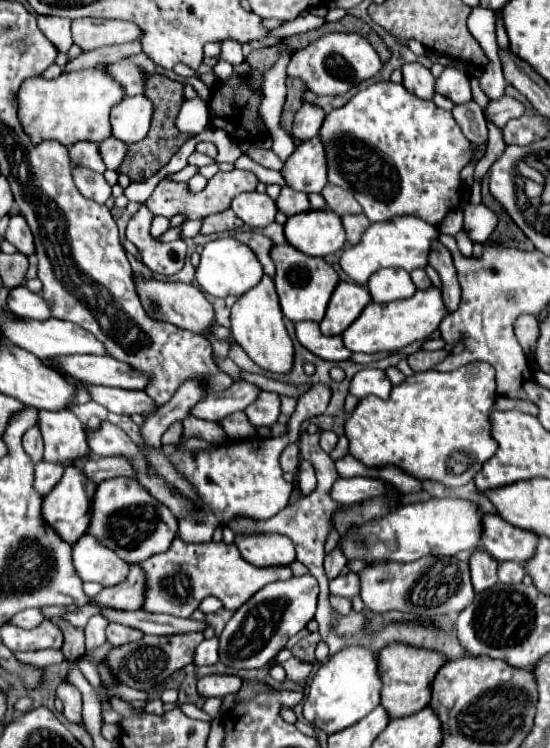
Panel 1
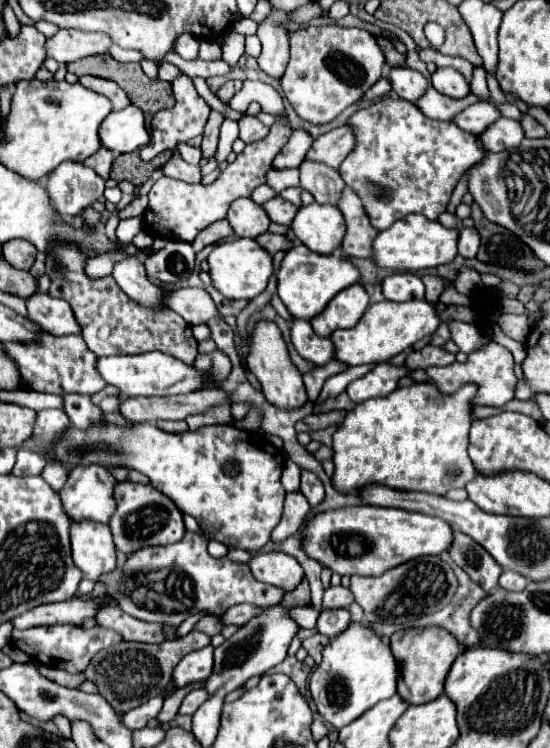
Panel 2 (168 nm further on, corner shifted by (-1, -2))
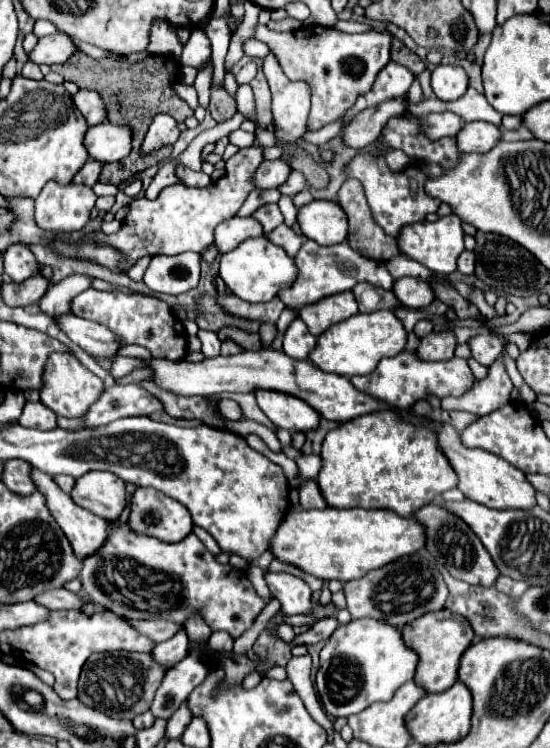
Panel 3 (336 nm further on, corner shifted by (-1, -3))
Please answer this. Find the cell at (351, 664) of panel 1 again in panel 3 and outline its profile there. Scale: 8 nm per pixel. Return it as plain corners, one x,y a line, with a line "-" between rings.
371,618
351,620
347,626
339,626
333,636
327,640
327,644
321,650
321,666
315,678
315,690
319,694
319,700
325,708
325,712
333,718
347,718
351,714
357,714
371,706
373,702
389,702
393,694
397,692
403,682
409,682
415,674
417,666
417,654
405,646
401,632
397,632
393,626
375,622

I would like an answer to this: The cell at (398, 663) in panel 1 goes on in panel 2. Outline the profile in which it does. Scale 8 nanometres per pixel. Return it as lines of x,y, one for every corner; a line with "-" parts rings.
415,627
415,629
399,629
391,635
391,651
395,659
401,659
401,679
397,693
409,701
411,705
427,703
437,699
443,693
445,677
459,655
459,643
451,633
439,627

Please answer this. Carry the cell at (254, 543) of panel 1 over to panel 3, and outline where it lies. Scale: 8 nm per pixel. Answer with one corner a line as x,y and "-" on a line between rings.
265,572
271,596
281,602
283,614
311,612
311,588
305,580
287,572

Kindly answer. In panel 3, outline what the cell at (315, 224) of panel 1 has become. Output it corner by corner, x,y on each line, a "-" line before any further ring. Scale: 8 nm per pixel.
313,200
299,208
301,232
319,246
333,246
347,240
347,216
337,202

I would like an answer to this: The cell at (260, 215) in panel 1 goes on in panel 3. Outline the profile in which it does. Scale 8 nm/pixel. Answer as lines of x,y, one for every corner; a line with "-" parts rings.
233,216
225,222
221,222
215,230
215,244
219,248
221,254
237,248
243,240
247,238
257,238
263,236
263,226
253,218
241,218
241,216

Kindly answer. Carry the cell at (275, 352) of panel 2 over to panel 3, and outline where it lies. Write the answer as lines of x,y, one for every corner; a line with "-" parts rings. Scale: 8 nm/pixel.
255,390
259,408
277,426
289,432
309,432
319,424
319,412
293,394
277,390

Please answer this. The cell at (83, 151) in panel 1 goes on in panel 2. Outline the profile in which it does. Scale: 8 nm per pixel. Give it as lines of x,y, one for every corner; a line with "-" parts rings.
65,161
47,177
45,189
59,215
75,217
103,195
105,181
83,163

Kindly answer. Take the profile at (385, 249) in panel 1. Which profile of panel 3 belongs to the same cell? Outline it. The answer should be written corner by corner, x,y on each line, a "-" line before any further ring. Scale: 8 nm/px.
443,216
437,222
424,220
415,222
415,224
407,224
401,228
401,232
397,236
397,246
399,246
399,252
403,256
423,264
431,272
451,274
453,270
457,270
457,258
465,250
461,220
457,216

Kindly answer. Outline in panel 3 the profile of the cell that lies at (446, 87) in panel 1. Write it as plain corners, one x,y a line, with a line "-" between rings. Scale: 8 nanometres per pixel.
437,66
431,74
431,88
439,100
457,100
467,92
467,74
461,66

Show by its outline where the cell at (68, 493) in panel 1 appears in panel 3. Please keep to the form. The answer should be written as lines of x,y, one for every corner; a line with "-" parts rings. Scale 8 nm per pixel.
87,472
75,480
71,498
77,506
113,522
127,506
125,482
111,472

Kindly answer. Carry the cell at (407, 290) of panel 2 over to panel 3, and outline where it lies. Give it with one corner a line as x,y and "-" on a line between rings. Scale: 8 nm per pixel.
405,276
405,278
395,280
393,294
397,296
397,300
403,306
409,306
409,308
415,308
415,310
425,308
425,306
417,306
417,304
431,304
433,298
435,298
431,286
425,280
419,280
419,278
413,278
413,276

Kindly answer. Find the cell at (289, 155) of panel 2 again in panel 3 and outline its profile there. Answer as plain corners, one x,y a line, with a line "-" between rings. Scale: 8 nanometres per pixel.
283,158
277,160
265,160
259,166
259,172
255,172
255,184
257,188
279,188
291,174
291,166
283,162

